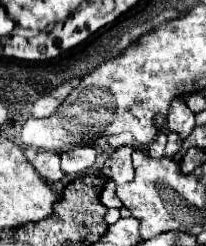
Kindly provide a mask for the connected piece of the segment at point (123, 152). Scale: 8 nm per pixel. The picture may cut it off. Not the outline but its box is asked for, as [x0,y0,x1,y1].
[100,145,134,185]

